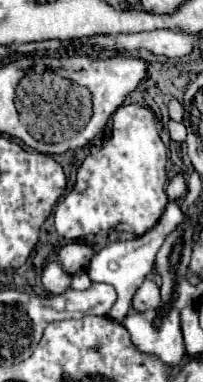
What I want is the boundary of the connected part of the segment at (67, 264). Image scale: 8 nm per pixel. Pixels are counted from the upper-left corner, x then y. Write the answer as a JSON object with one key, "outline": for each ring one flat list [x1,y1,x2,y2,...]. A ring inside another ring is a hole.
{"outline":[[70,241,70,243,64,243,56,255,60,259,60,265,66,273,70,275,76,275,76,273,84,273,90,265,90,259,94,257,94,249,86,243,78,243,78,241]]}

